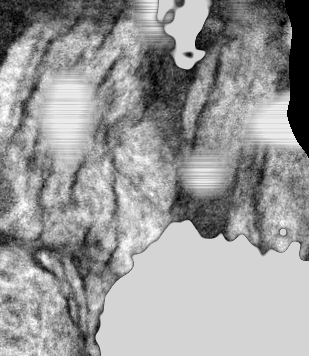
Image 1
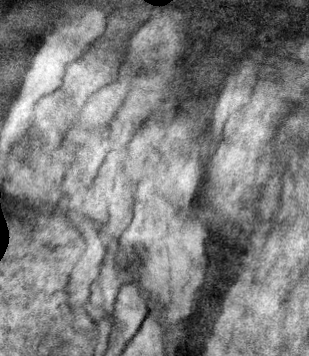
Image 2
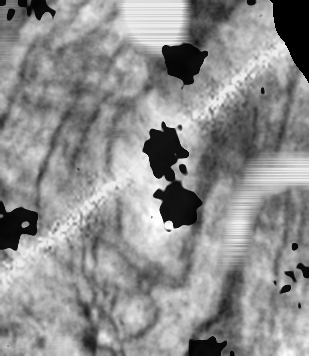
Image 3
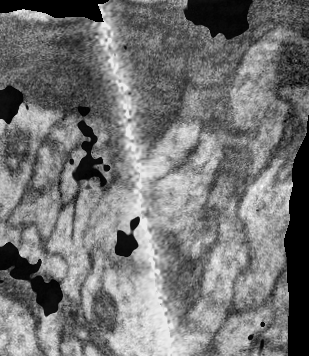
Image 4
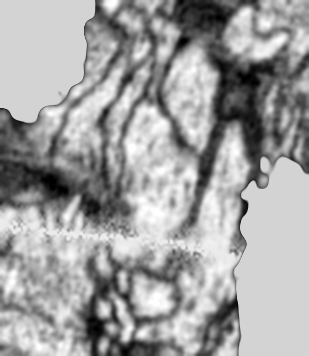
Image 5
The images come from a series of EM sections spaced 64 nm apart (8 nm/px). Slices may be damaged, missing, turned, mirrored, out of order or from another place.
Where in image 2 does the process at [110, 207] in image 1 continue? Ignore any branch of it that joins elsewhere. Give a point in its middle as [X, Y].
[111, 180]

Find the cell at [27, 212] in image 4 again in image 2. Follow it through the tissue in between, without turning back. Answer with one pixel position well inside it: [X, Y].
[90, 145]

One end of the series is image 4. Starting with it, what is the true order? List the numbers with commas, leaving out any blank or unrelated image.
4, 2, 1, 3, 5

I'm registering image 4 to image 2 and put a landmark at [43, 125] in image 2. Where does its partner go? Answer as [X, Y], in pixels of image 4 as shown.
[1, 176]

